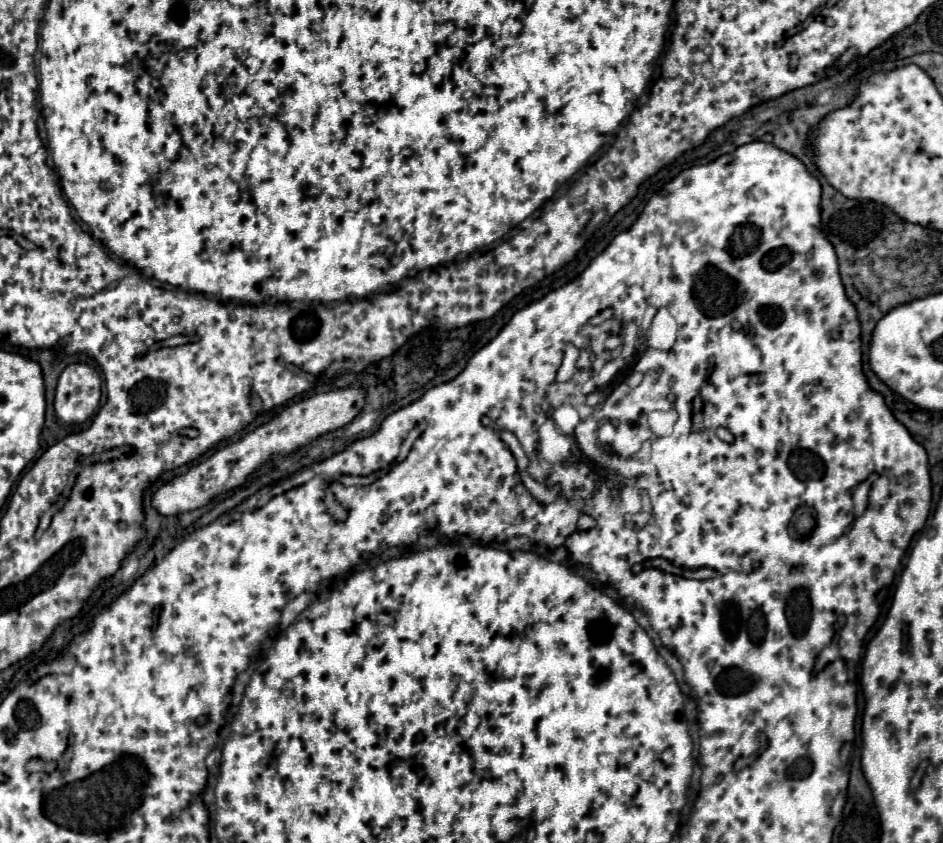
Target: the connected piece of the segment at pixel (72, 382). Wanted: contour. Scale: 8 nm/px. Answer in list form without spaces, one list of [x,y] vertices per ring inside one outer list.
[[[84,362],[66,366],[58,378],[54,400],[58,420],[64,424],[78,424],[90,418],[100,404],[100,388],[100,374],[92,366]]]

